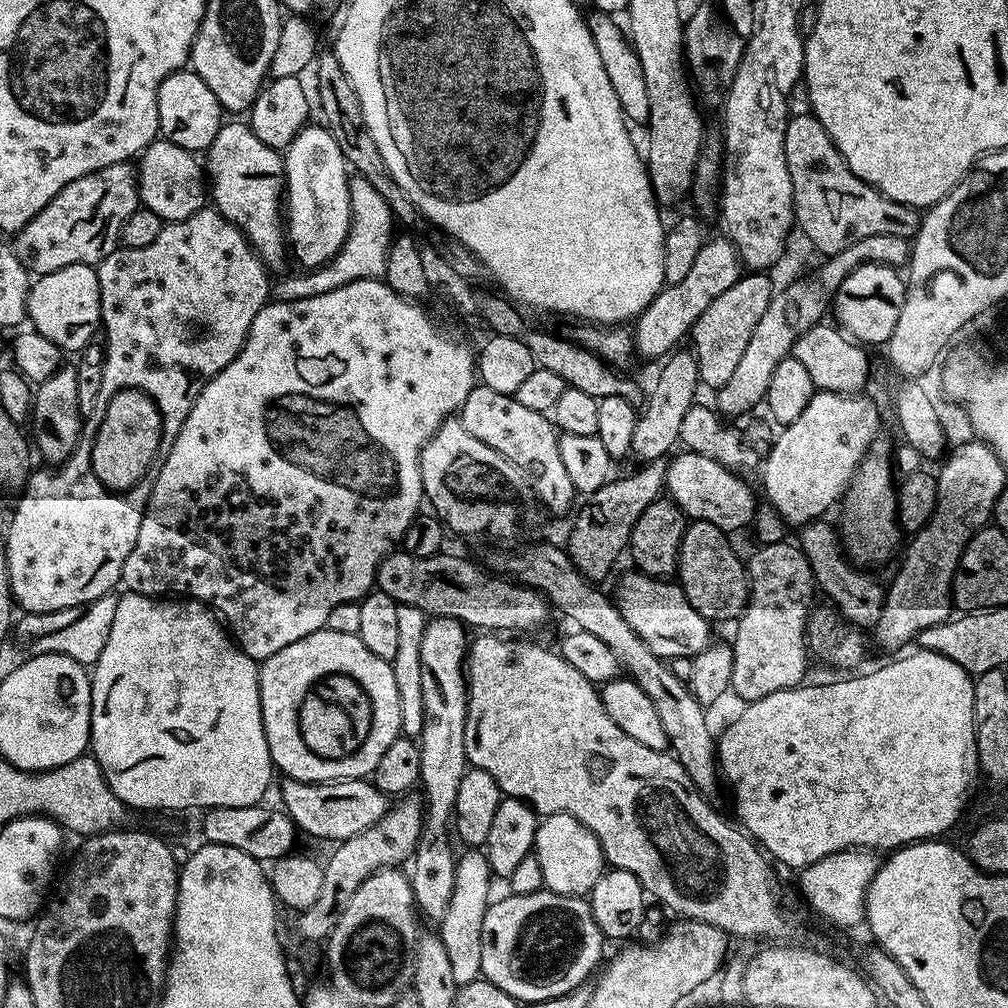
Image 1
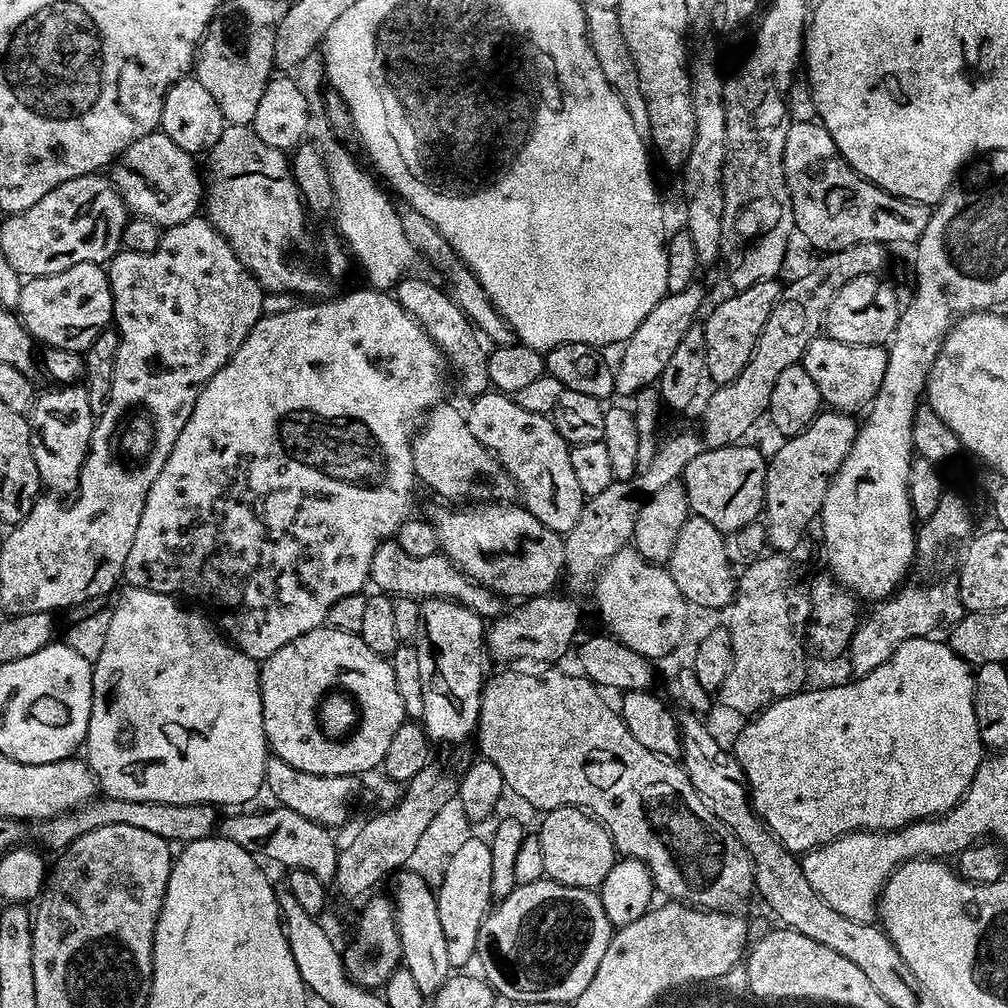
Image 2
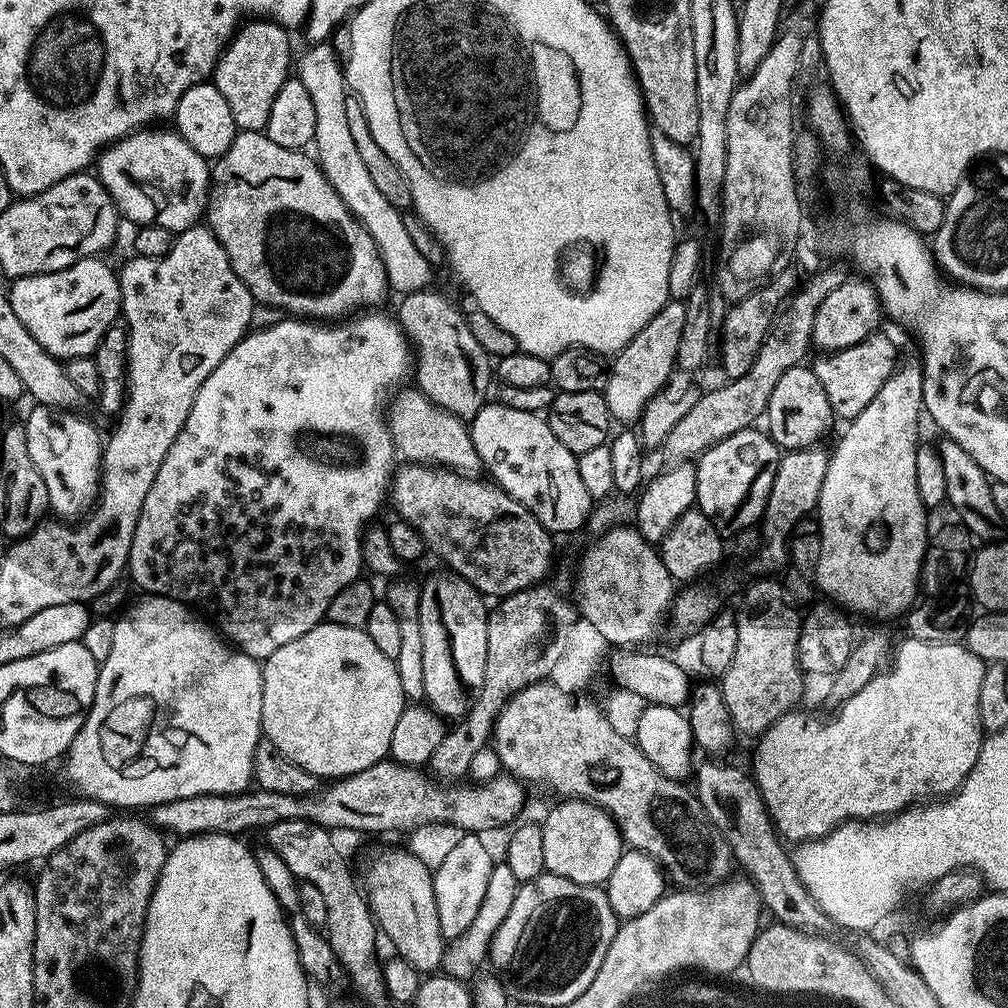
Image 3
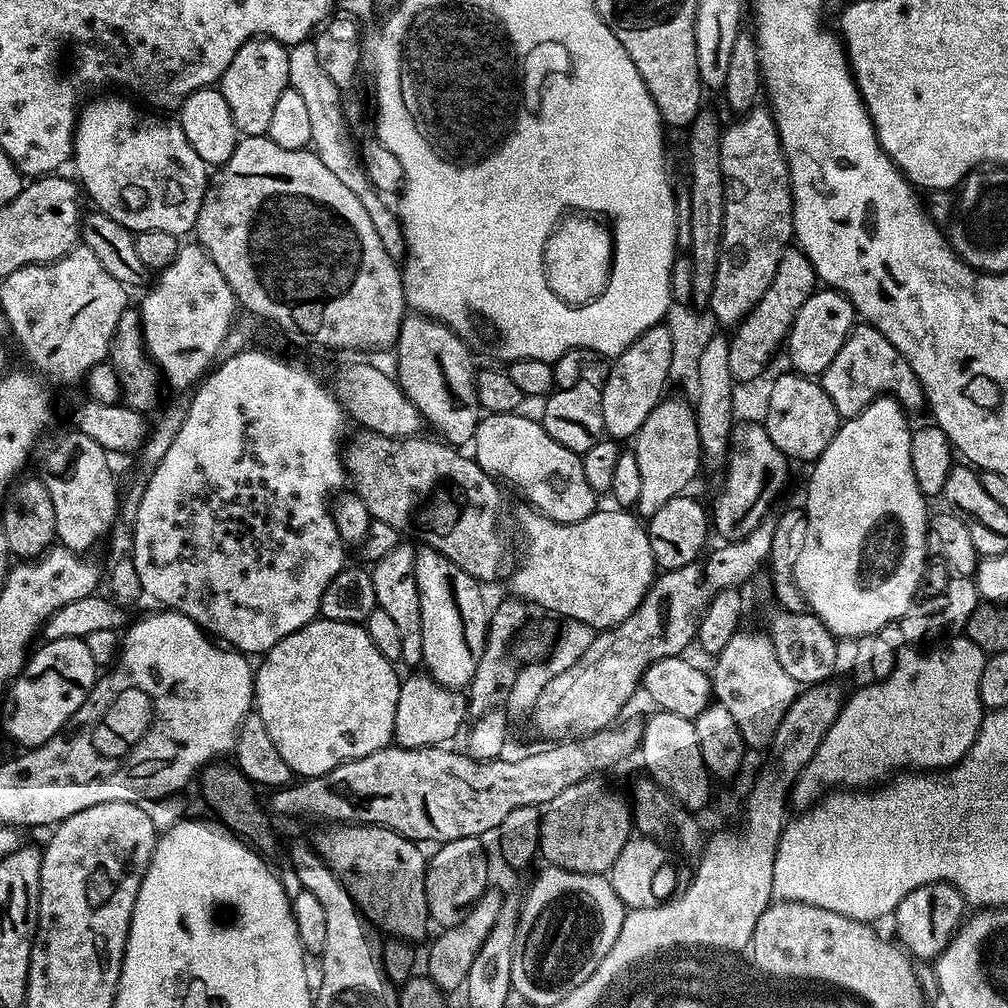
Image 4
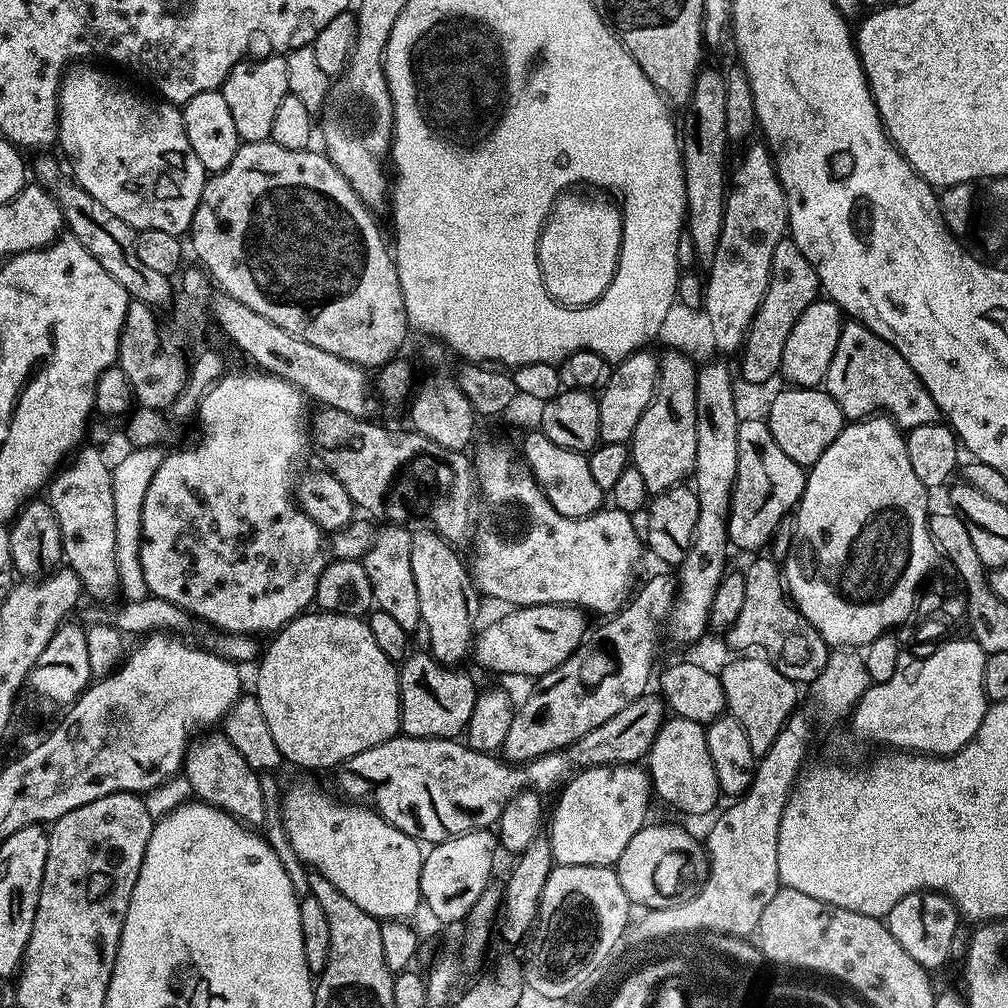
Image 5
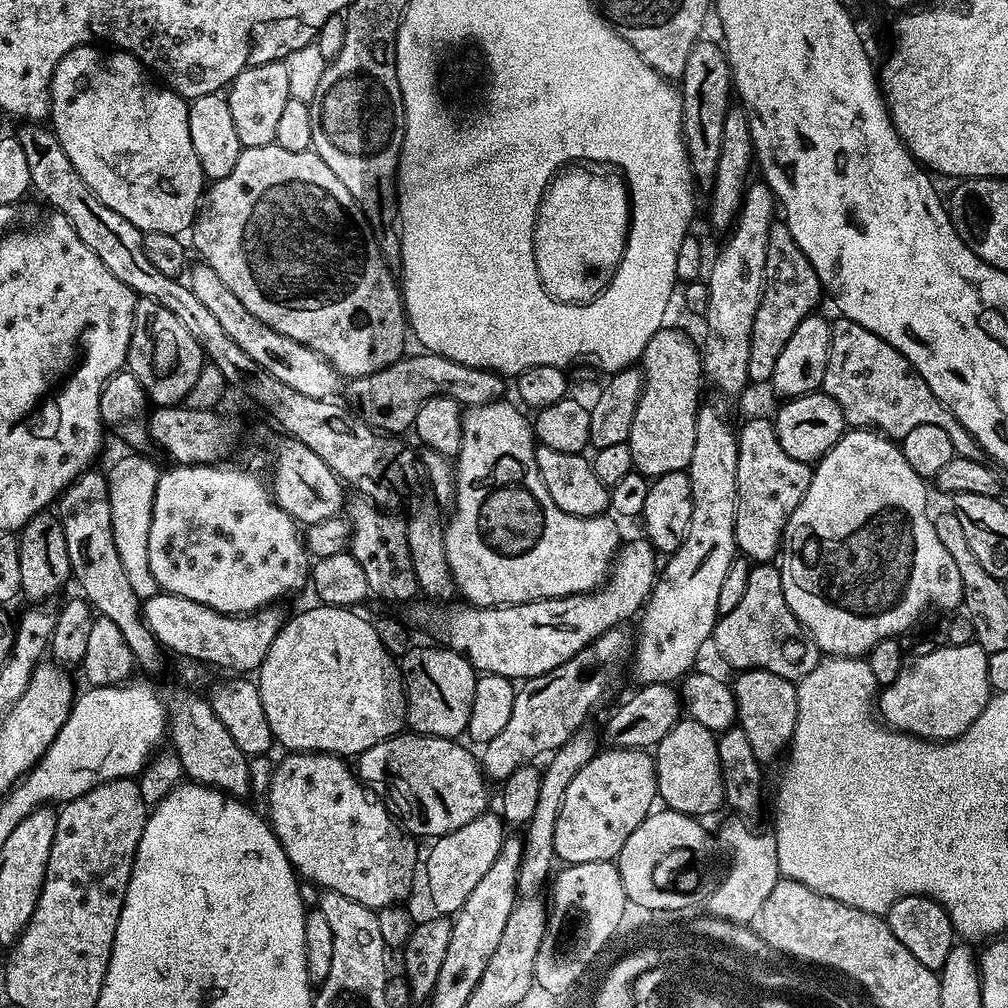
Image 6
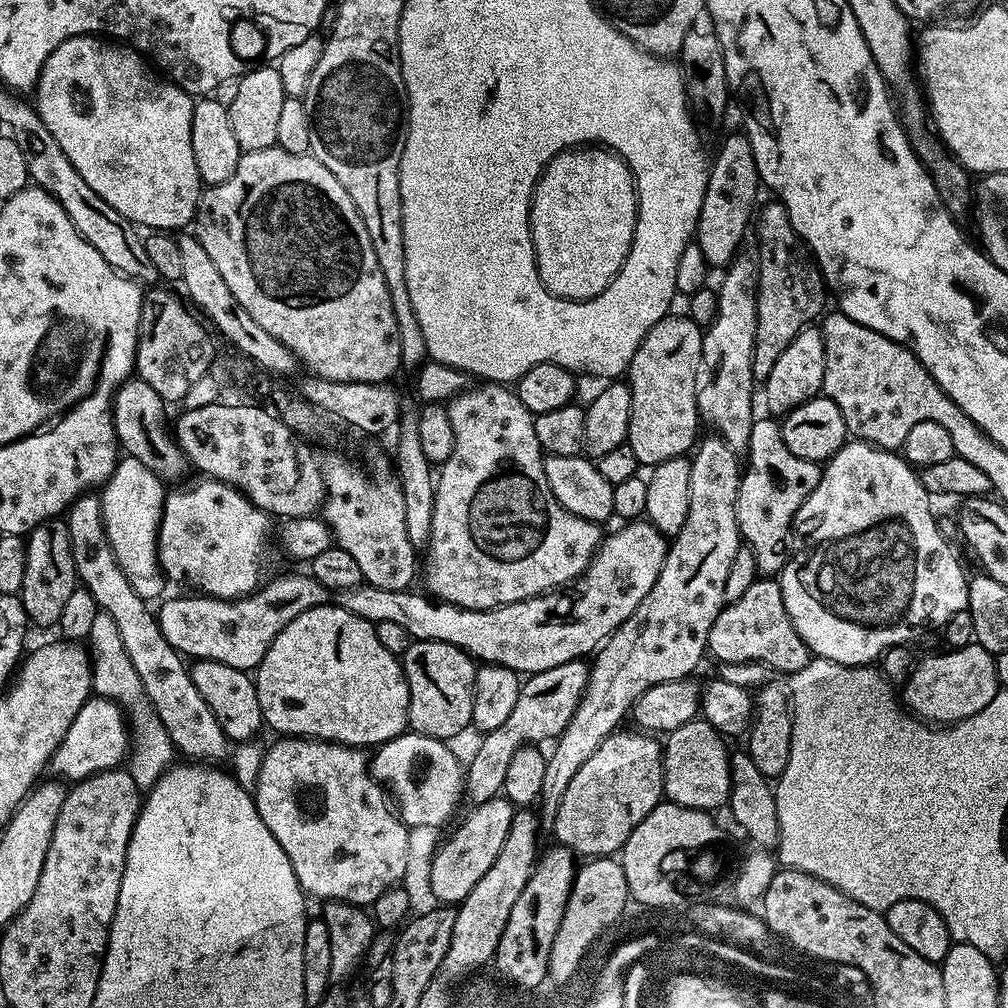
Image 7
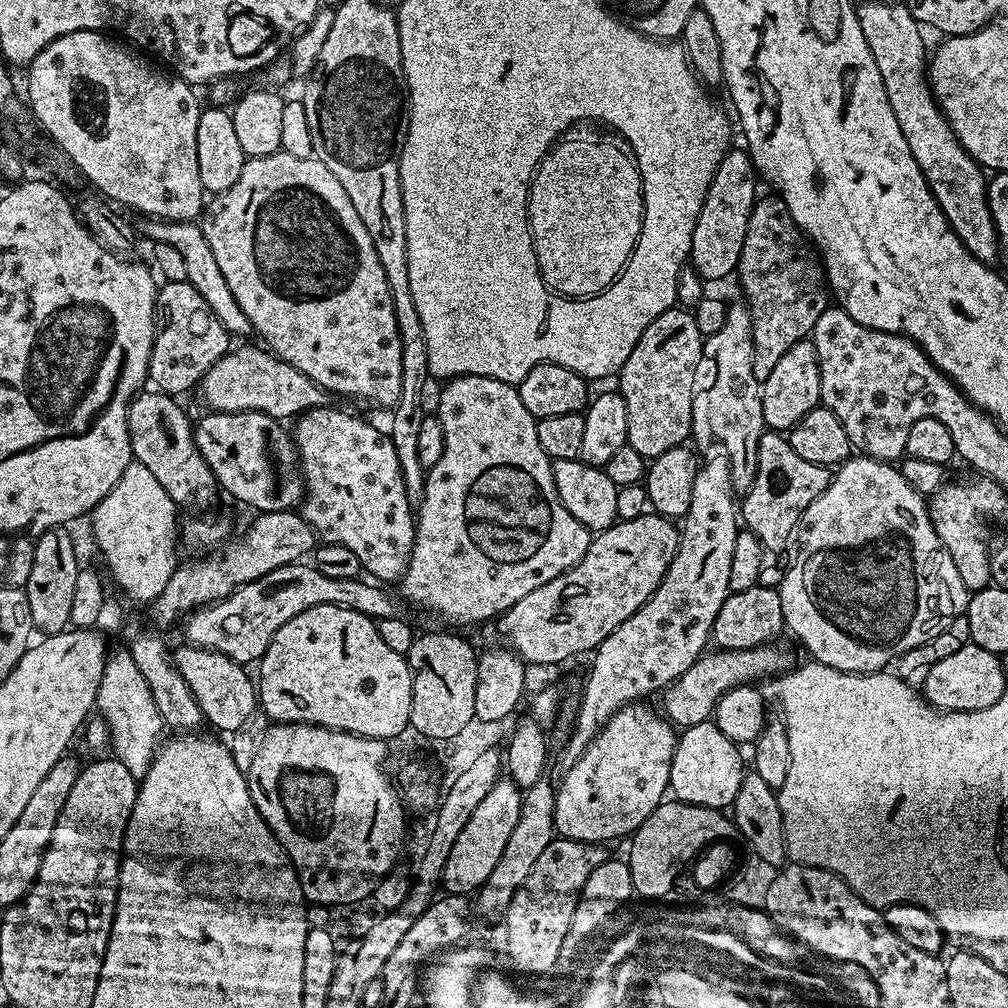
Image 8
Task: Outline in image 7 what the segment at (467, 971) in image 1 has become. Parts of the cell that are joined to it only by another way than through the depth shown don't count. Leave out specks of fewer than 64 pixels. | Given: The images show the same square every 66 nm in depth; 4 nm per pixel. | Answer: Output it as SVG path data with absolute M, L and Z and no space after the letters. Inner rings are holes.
M497 798L488 800L485 804L477 804L472 813L456 828L456 833L441 846L428 868L428 884L444 906L459 906L474 890L475 884L482 879L482 874L494 866L494 858L502 851L506 843L506 834L510 834L510 822L514 806L509 800Z

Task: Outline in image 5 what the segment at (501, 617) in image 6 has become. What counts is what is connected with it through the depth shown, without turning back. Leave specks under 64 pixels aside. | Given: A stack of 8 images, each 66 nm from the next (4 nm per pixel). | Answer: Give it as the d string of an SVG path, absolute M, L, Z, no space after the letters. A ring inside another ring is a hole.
M535 604L505 611L501 620L479 629L474 640L474 660L500 676L526 674L535 678L554 670L580 647L589 631L585 613L568 604ZM588 628L588 629L587 629ZM584 631L586 631L584 633Z

